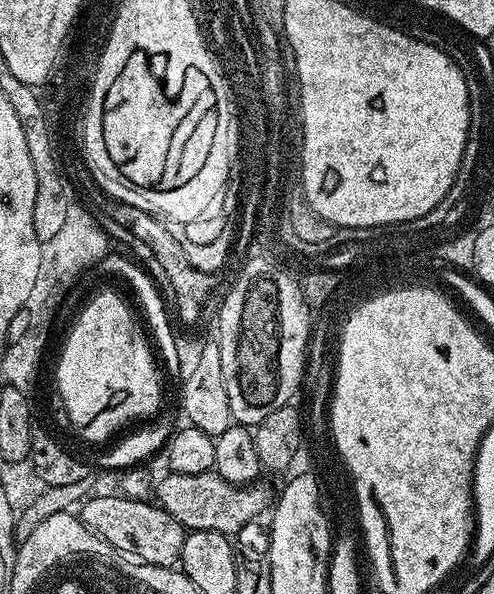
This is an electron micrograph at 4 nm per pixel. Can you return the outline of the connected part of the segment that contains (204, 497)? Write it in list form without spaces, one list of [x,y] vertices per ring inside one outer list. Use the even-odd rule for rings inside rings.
[[[214,470],[202,474],[178,474],[169,471],[154,488],[154,496],[161,508],[166,509],[186,530],[193,532],[221,532],[223,536],[235,537],[242,526],[257,519],[264,507],[270,504],[263,483],[253,482],[243,486],[226,482]]]

